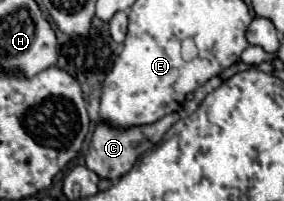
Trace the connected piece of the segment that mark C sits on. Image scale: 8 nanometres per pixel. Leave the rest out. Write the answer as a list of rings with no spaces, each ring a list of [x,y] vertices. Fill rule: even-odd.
[[[167,114],[165,118],[149,124],[149,126],[131,126],[131,128],[113,128],[107,122],[99,122],[95,124],[95,130],[91,132],[91,146],[89,146],[89,154],[85,156],[87,160],[87,168],[91,168],[99,178],[107,178],[107,180],[117,180],[123,174],[127,174],[131,170],[131,166],[135,164],[135,160],[139,158],[139,154],[155,148],[163,134],[179,120],[179,114]]]

